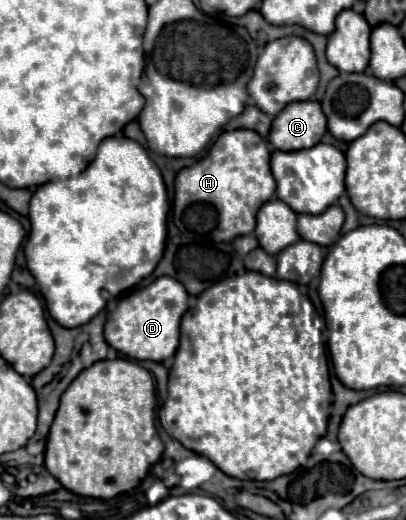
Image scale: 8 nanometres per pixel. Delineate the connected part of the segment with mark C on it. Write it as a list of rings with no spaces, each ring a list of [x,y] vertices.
[[[294,102],[288,104],[272,122],[270,144],[276,150],[292,152],[312,148],[326,132],[326,116],[318,102]]]

